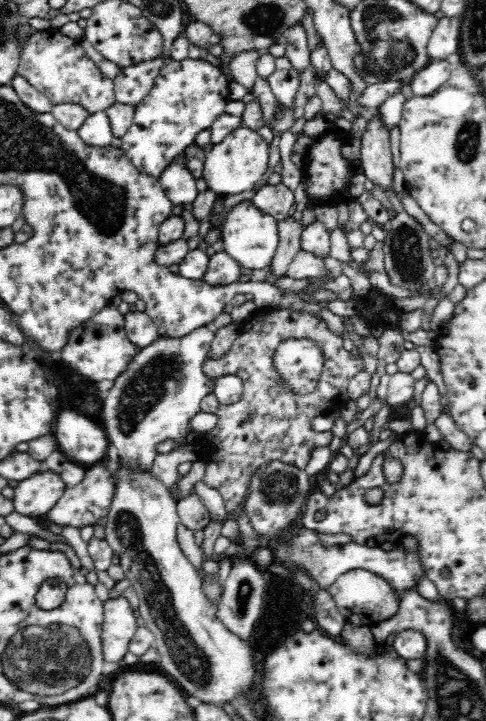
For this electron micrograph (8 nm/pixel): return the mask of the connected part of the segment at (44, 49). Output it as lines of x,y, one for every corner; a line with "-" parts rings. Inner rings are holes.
33,31
22,52
17,74
31,86
46,95
52,104
72,103
83,106
91,114
105,111
116,102
113,80
107,78
85,56
79,42
63,36
58,31

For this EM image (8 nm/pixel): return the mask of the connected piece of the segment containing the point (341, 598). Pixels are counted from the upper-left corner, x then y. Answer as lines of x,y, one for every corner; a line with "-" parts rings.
354,569
334,578
334,582
328,584
327,591
332,595
332,600
338,612
342,613
348,624
354,626
370,626
388,620
398,612
399,601
392,593
390,585
382,577
367,571
366,569

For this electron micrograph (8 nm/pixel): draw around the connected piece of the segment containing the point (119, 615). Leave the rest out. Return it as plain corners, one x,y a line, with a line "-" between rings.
114,596
103,603
103,661
118,662
124,658
135,631
140,627
139,621
134,617
128,599

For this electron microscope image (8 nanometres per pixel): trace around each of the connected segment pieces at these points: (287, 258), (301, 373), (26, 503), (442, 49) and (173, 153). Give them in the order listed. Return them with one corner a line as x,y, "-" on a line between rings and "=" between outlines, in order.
286,217
279,221
280,242
274,255
272,264
269,266
272,272
284,275
288,264
301,249
301,234
304,226
293,217
=
306,339
290,340
282,343
277,350
275,365
285,378
290,378
288,383
293,388
310,392
314,390
318,370
322,366
322,355
320,349
=
42,468
15,488
14,509
31,518
45,517
65,494
66,485
59,472
=
443,17
437,20
432,29
427,51
433,60
442,60
459,52
459,29
461,20
458,17
=
206,59
171,61
160,67
150,92
134,106
132,122
121,138
120,148
138,171
157,179
195,142
198,134
225,113
224,107
231,100
230,81

